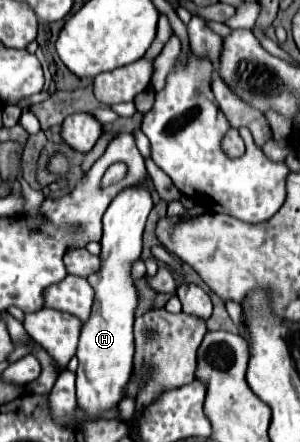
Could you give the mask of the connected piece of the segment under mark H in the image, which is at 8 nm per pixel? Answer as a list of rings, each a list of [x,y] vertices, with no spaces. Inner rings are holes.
[[[137,184],[121,190],[103,216],[103,266],[99,272],[87,276],[95,290],[95,302],[89,320],[81,328],[77,346],[77,404],[89,420],[99,420],[119,404],[125,384],[133,372],[133,312],[137,306],[137,292],[129,276],[129,268],[141,256],[141,234],[151,208],[153,198],[149,188],[145,184]]]

